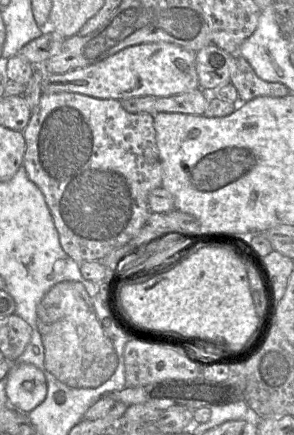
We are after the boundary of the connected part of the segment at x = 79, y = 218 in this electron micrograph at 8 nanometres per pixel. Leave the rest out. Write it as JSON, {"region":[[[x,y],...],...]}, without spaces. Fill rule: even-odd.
{"region":[[[70,92],[42,94],[39,103],[31,114],[29,123],[23,131],[23,135],[26,142],[26,151],[22,165],[30,181],[42,192],[59,234],[60,244],[72,259],[78,263],[102,261],[108,254],[128,243],[140,232],[152,213],[148,204],[148,196],[152,190],[162,187],[163,181],[163,168],[156,144],[153,115],[146,112],[129,113],[116,99],[99,99]]]}

